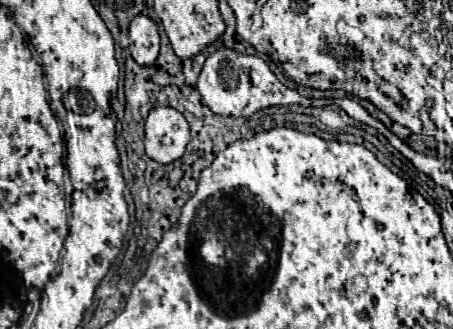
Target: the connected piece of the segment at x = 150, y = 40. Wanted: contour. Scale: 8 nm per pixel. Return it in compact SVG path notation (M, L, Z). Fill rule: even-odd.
M136 16L130 22L128 28L128 48L132 58L142 64L142 66L150 66L154 64L158 50L160 50L160 36L158 36L158 28L156 24L148 18L148 16Z

